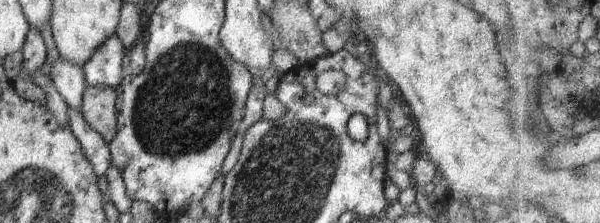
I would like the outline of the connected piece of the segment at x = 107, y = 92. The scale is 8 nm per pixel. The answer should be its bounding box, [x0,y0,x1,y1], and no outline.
[81,86,116,143]

